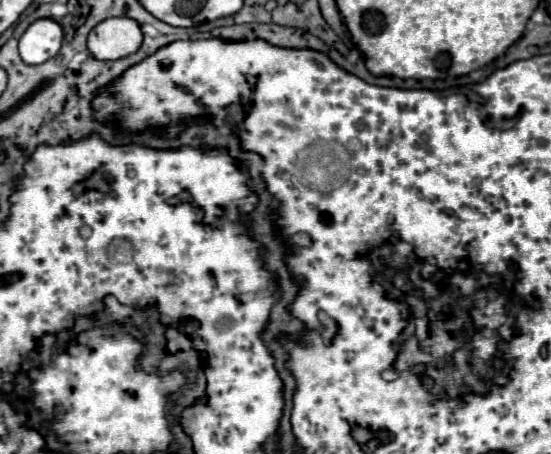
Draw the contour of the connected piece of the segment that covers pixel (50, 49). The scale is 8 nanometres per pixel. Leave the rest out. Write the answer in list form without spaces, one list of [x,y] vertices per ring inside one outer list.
[[[36,19],[20,39],[20,57],[28,65],[40,65],[58,55],[62,27],[52,19]]]

